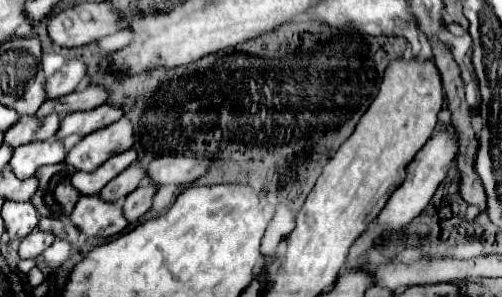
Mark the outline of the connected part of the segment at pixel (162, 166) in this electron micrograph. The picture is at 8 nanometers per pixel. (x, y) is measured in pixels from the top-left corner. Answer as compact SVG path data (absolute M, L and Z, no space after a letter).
M161 156L149 162L149 178L157 184L191 184L201 172L207 172L211 160L199 160L193 156Z

